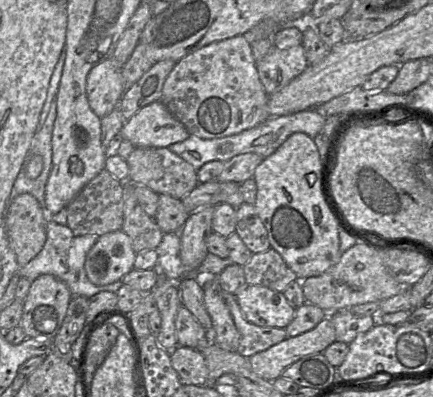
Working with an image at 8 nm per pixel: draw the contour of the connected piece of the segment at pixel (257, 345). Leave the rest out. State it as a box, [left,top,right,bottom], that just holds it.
[223,291,288,358]

